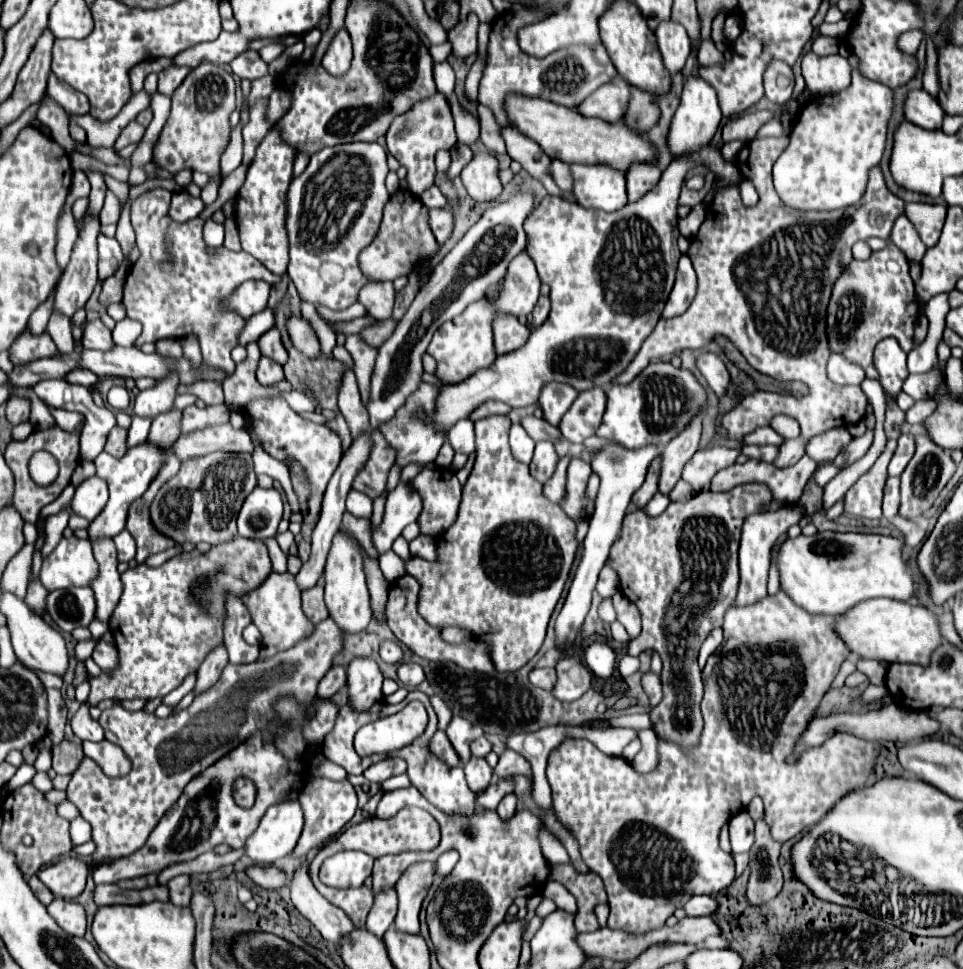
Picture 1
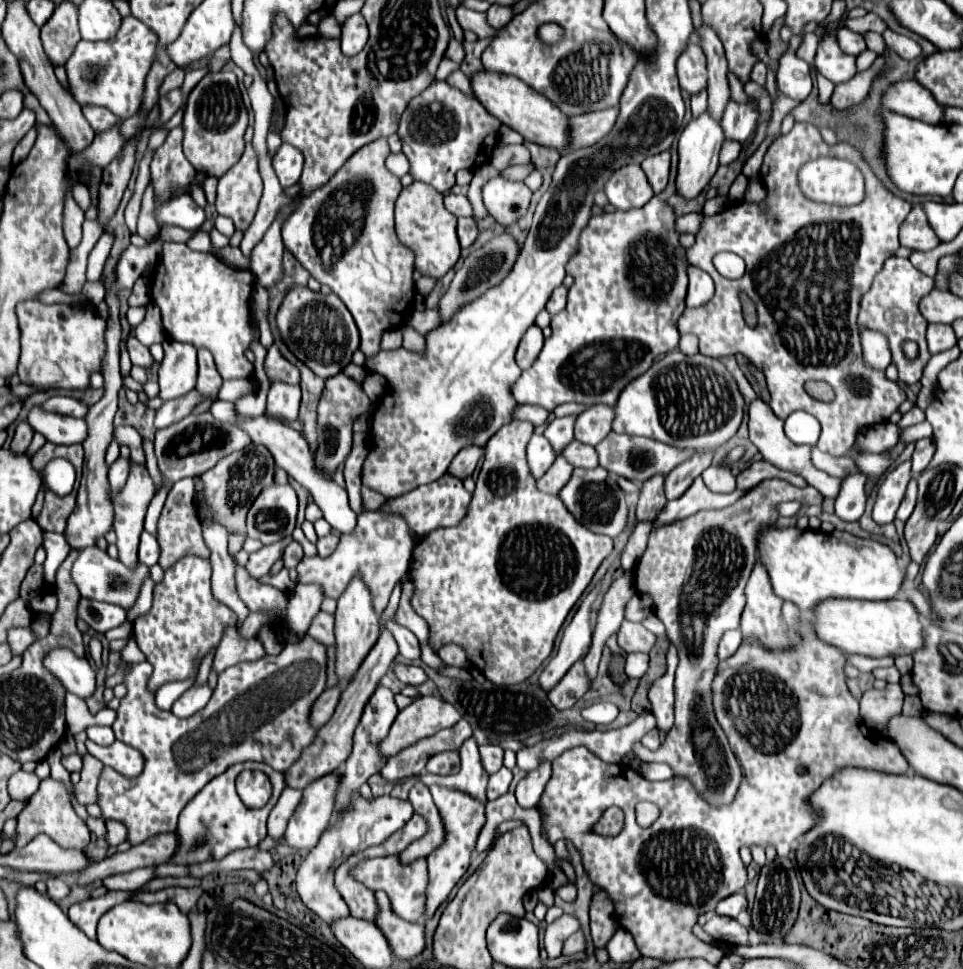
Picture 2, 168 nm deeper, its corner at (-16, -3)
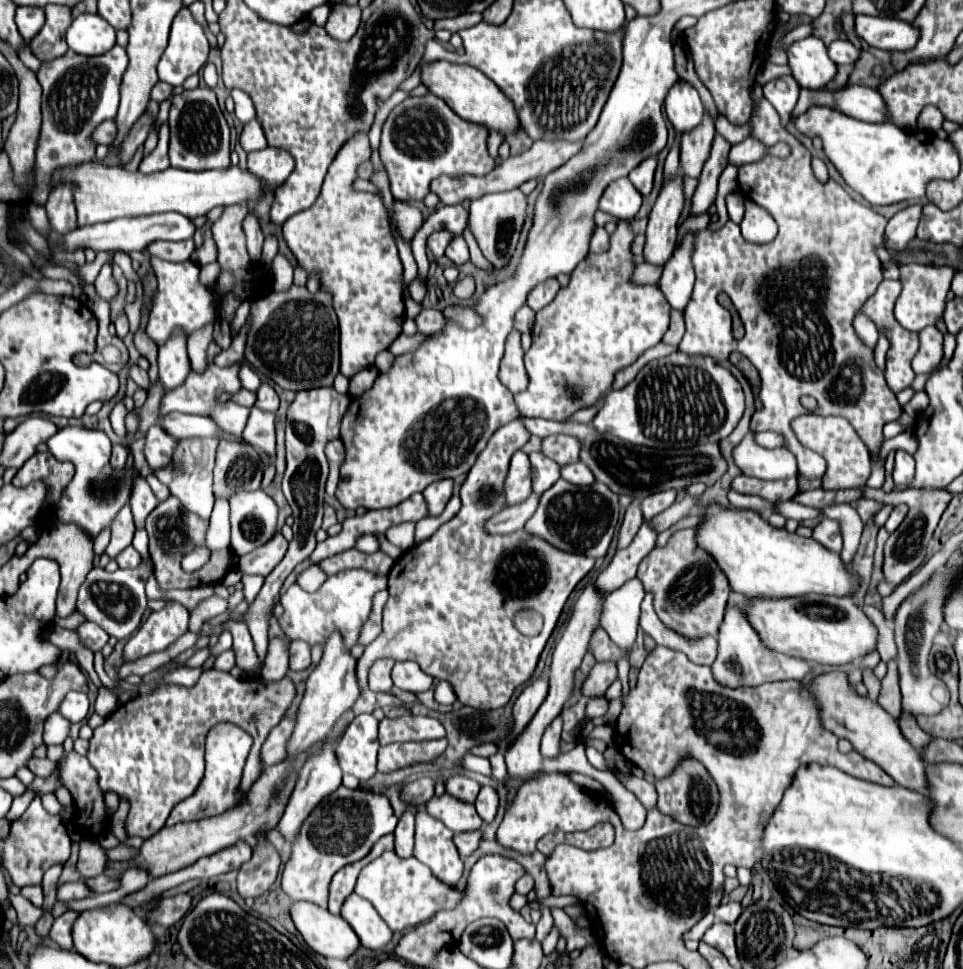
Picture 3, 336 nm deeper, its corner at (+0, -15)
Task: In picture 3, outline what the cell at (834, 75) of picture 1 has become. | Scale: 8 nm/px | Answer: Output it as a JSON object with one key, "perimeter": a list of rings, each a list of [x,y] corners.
{"perimeter":[[[810,35],[786,47],[788,67],[800,87],[822,89],[836,75],[836,63],[828,57],[822,39]]]}

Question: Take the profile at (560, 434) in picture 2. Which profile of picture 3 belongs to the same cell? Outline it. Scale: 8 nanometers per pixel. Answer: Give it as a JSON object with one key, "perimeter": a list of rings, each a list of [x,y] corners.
{"perimeter":[[[540,451],[530,453],[530,463],[532,463],[532,489],[536,495],[542,495],[548,487],[560,479],[560,467],[552,463],[552,459],[540,455]]]}

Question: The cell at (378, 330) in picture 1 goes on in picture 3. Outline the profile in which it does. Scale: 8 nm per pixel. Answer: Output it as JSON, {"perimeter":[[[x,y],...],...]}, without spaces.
{"perimeter":[[[422,309],[420,315],[416,317],[418,323],[418,331],[426,333],[426,335],[436,335],[444,329],[444,315],[438,309]]]}

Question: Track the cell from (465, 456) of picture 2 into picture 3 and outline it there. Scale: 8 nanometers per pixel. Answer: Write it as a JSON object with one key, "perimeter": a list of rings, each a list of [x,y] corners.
{"perimeter":[[[442,479],[440,483],[432,483],[424,489],[424,499],[426,499],[426,505],[428,505],[428,515],[430,517],[438,517],[448,499],[452,497],[452,479]]]}

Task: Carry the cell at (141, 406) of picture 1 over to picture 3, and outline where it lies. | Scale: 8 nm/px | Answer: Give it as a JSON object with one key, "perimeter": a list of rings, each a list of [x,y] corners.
{"perimeter":[[[172,333],[168,343],[158,347],[158,375],[166,391],[172,391],[190,373],[190,359],[186,353],[186,333]]]}

